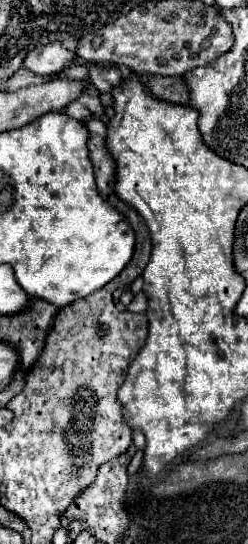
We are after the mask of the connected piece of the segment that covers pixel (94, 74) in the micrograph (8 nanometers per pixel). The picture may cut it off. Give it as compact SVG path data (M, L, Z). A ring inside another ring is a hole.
M91 66L89 68L89 80L99 92L105 94L105 92L111 92L111 90L121 86L123 74L121 74L119 68L97 68L97 66Z

